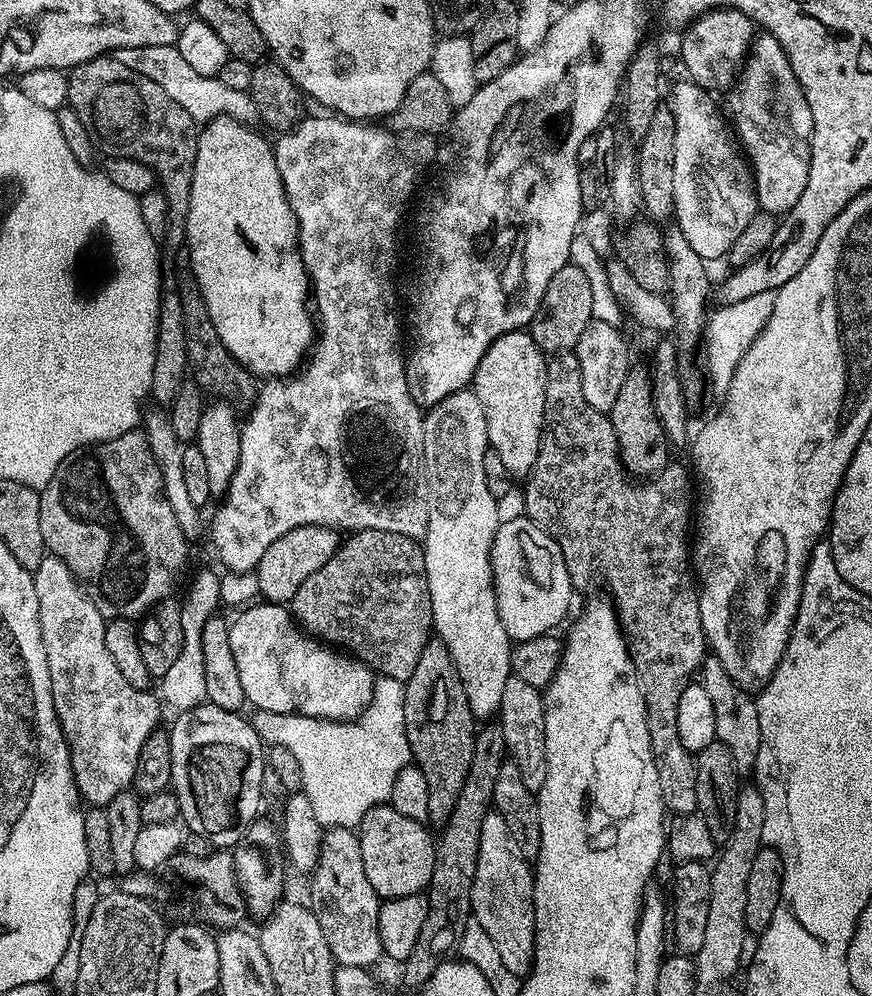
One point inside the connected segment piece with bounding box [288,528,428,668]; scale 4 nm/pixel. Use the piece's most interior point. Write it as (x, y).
(349, 602)

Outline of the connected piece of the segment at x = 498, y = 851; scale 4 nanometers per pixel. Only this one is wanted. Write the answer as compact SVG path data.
M495 810L484 816L478 838L478 866L474 866L472 916L494 942L506 970L517 978L528 975L536 957L536 907L532 901L534 868L506 830Z

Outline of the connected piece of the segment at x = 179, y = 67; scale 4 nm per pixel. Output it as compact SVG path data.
M175 43L166 46L120 48L114 53L114 58L122 62L122 66L134 70L134 74L142 74L150 78L150 82L158 82L158 86L162 86L162 90L166 90L166 94L170 94L170 98L174 98L174 102L178 102L178 106L182 106L182 110L186 110L186 114L190 114L190 118L197 125L209 124L219 116L229 116L246 125L251 125L257 119L256 107L248 91L226 86L217 75L206 77L205 74L198 74L198 70L194 70L182 58Z

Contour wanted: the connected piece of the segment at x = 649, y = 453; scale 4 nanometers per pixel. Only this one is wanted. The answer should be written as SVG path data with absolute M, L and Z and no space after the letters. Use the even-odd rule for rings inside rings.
M629 367L626 382L622 382L622 390L618 390L618 398L614 401L610 413L612 433L616 436L620 461L624 469L633 478L651 478L657 472L667 468L670 463L668 448L670 442L665 436L658 414L652 405L652 389L650 372L647 367Z

